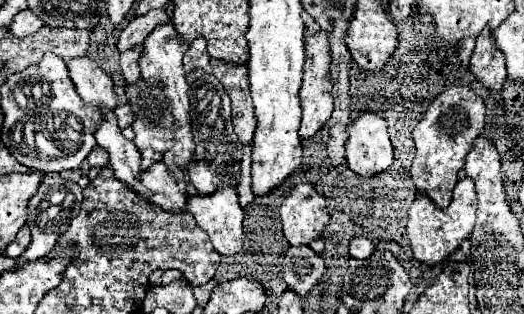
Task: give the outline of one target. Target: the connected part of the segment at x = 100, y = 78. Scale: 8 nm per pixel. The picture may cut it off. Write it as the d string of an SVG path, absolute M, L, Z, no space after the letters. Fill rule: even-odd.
M89 55L75 57L75 61L69 61L67 67L73 85L85 103L115 109L117 95L113 89L113 81Z

